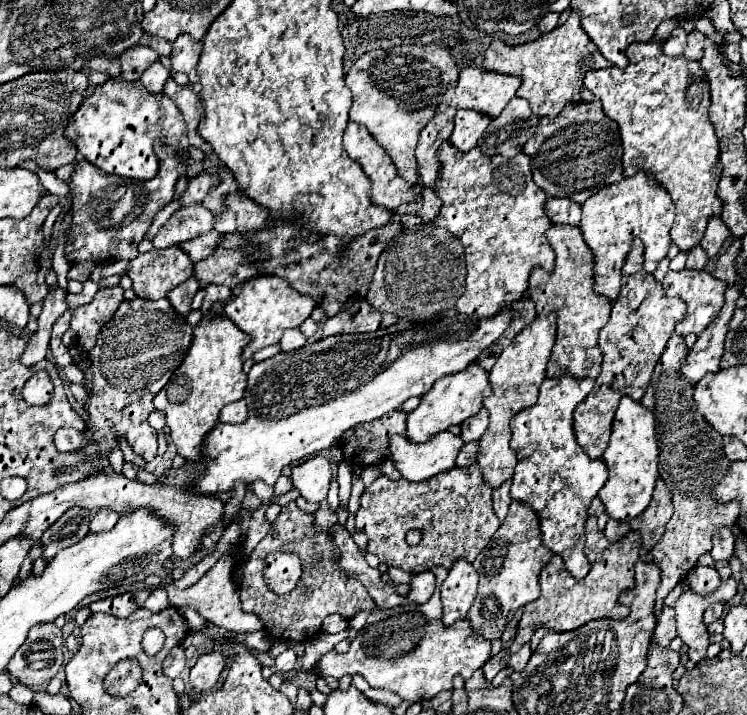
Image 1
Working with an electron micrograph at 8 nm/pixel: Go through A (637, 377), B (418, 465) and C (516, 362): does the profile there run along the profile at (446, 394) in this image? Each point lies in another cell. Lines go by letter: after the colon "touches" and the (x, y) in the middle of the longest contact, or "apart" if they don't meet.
A: apart
B: touches (423, 441)
C: touches (491, 389)

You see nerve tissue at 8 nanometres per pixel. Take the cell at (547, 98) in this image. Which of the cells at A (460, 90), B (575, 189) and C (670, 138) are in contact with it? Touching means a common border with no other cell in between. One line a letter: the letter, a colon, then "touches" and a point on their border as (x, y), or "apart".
A: touches (506, 74)
B: touches (560, 110)
C: touches (593, 69)

